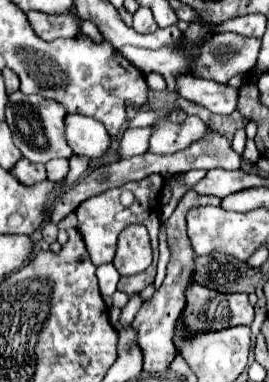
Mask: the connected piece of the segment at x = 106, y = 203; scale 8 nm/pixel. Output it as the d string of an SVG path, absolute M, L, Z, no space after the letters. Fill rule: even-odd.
M154 174L154 176L148 176L148 178L144 178L144 180L128 182L128 184L120 186L120 188L106 190L106 192L102 192L102 194L98 194L98 196L92 196L92 198L88 198L82 206L78 206L78 210L76 210L78 230L82 232L86 250L88 250L88 254L90 254L90 258L92 258L92 262L94 262L96 266L114 260L118 234L120 234L128 224L142 224L142 226L146 226L148 234L150 234L153 261L148 270L144 270L144 272L140 272L140 274L136 274L136 276L122 276L122 278L120 278L118 290L120 290L120 292L126 292L128 296L142 292L146 286L150 286L150 284L154 282L154 276L156 276L156 262L159 260L158 235L160 218L158 218L158 210L160 210L160 204L158 204L158 192L160 192L160 188L162 188L162 176ZM124 192L130 192L130 194L132 194L132 202L130 202L130 204L124 204L124 202L122 202L122 194L124 194Z

